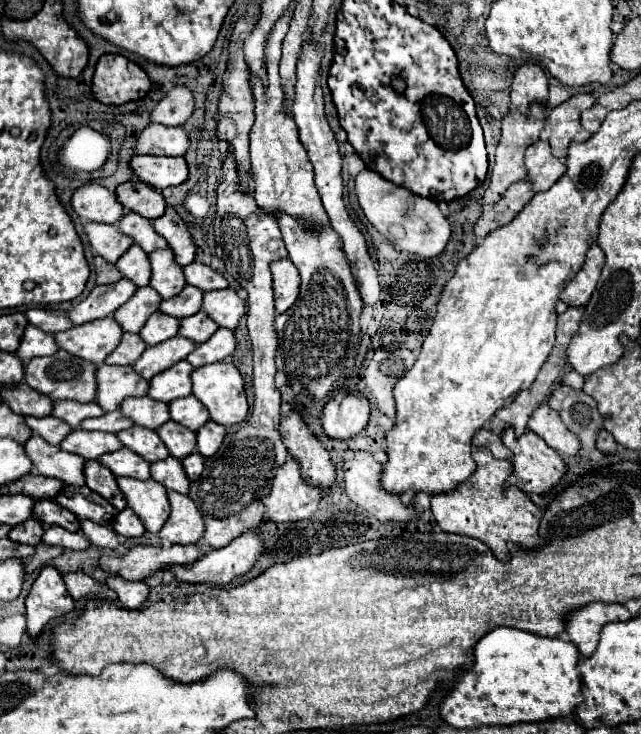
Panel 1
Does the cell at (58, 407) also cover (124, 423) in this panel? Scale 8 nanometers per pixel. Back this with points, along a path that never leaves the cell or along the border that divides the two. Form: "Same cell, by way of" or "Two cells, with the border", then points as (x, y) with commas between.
Two cells, with the border (80, 427), (81, 422), (83, 420), (86, 420), (87, 418), (103, 416), (104, 413)

